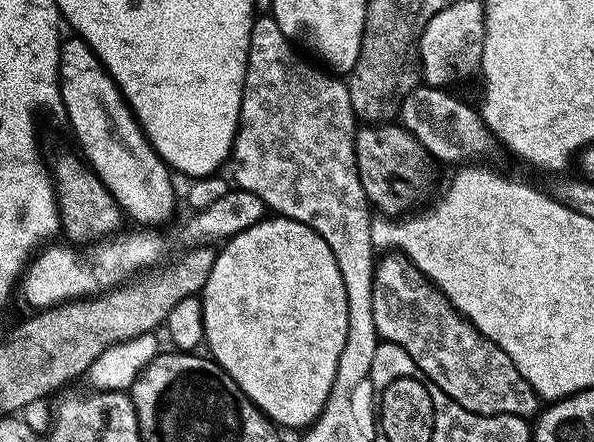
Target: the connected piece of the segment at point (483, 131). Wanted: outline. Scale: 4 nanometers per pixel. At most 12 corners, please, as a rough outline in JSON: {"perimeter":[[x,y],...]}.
{"perimeter":[[420,86],[399,120],[438,163],[481,159],[497,142],[480,111]]}

